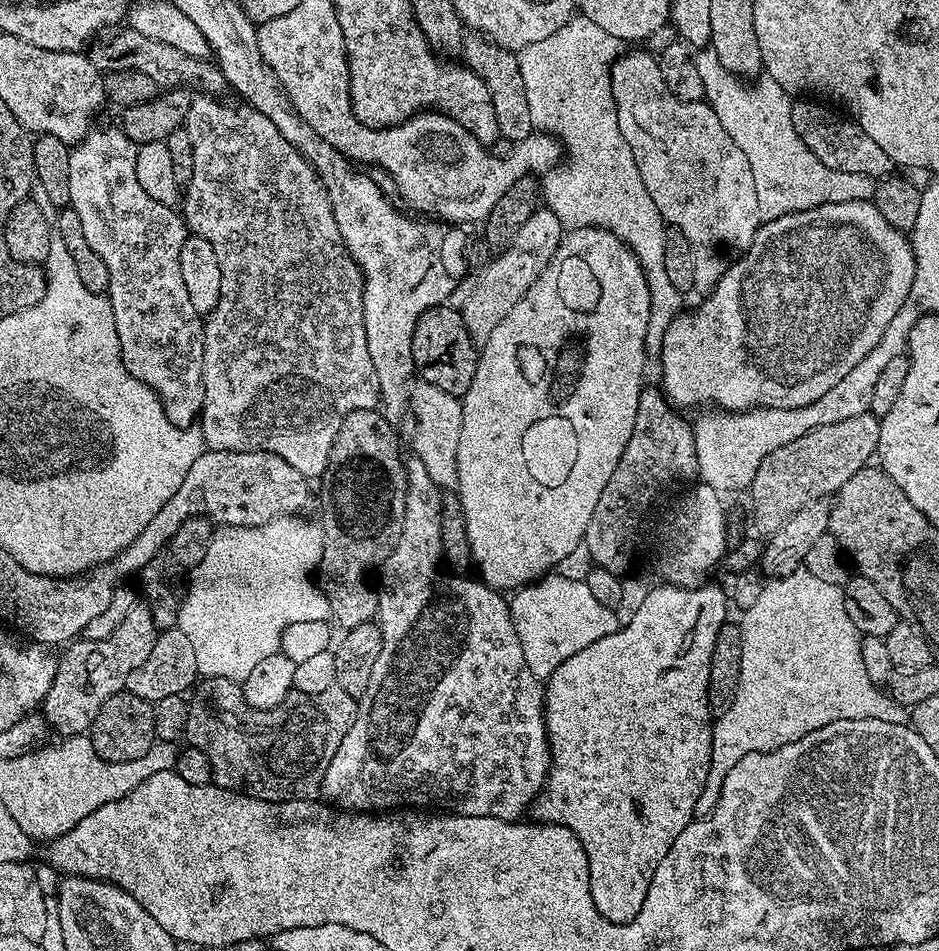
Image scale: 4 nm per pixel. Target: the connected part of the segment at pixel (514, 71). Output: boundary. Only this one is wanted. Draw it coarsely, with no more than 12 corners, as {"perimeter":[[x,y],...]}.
{"perimeter":[[484,36],[464,37],[462,60],[486,82],[501,139],[535,128],[519,55]]}

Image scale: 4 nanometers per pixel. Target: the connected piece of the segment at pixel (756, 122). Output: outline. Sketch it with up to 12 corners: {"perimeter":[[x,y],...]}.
{"perimeter":[[695,53],[704,100],[754,174],[761,221],[872,200],[876,180],[822,166],[793,97]]}

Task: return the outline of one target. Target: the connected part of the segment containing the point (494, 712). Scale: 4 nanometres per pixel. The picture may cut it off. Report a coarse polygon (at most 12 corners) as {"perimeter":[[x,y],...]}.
{"perimeter":[[406,464],[384,645],[322,796],[516,822],[545,685]]}

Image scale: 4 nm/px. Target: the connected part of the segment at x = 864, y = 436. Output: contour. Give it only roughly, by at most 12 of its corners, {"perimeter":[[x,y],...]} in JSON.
{"perimeter":[[866,411],[762,458],[755,535],[831,497],[877,455]]}

